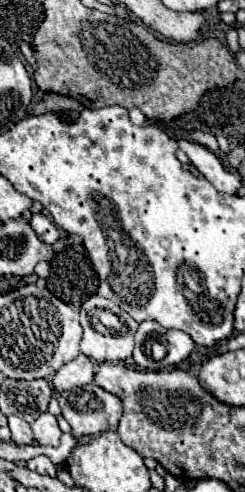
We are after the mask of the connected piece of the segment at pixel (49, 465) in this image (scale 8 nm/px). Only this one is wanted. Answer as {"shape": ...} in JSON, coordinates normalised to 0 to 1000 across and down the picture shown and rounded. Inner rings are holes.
{"shape":[[[143,927],[143,931],[127,931],[127,935],[110,935],[110,951],[118,955],[143,955],[143,959],[159,959],[159,963],[192,963],[192,967],[224,967],[224,959],[233,959],[233,951],[224,951],[224,943],[192,931],[192,927]]]}

